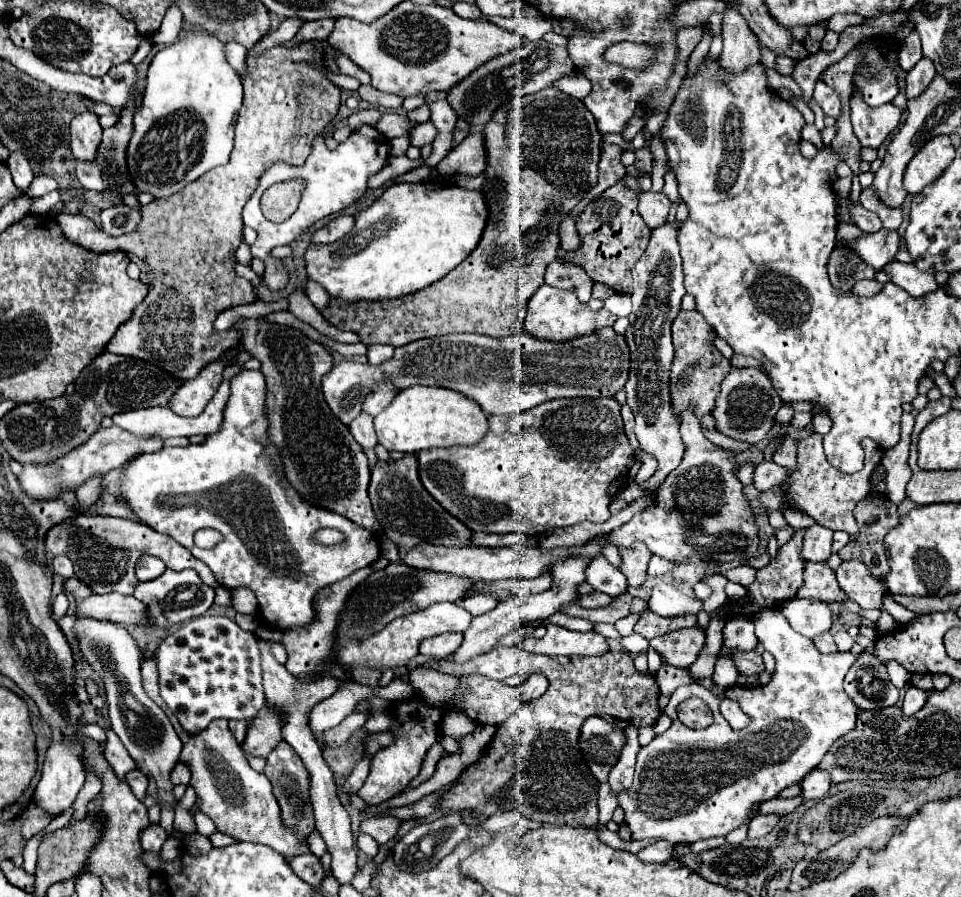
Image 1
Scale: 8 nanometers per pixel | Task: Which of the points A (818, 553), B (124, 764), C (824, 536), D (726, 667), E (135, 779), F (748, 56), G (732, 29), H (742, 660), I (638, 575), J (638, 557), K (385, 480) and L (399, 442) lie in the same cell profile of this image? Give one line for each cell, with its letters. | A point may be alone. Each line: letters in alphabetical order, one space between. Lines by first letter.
A C
B
D
E
F G
H
I J
K
L

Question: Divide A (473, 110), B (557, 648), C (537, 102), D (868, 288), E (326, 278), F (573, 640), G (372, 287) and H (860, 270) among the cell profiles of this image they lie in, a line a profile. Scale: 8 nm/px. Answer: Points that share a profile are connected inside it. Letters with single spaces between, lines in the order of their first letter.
A
B F
C
D
E G
H

